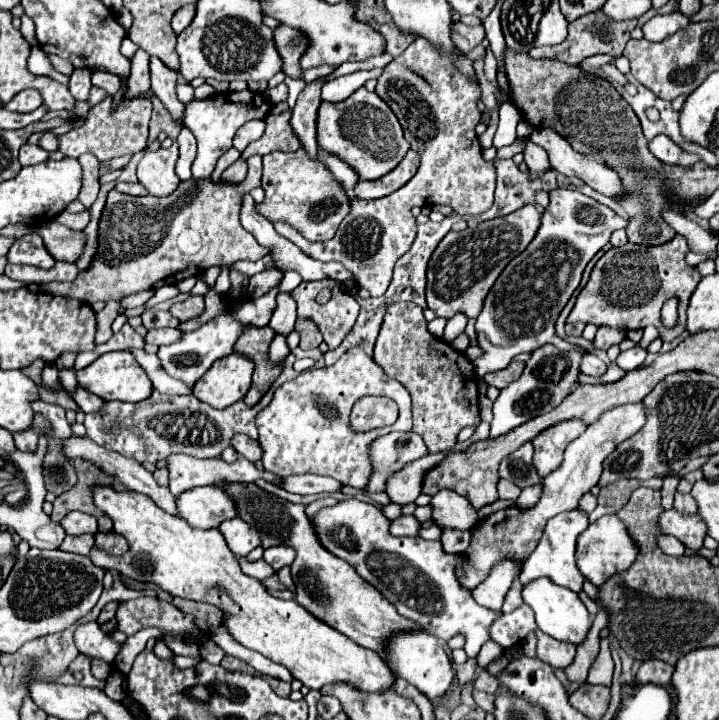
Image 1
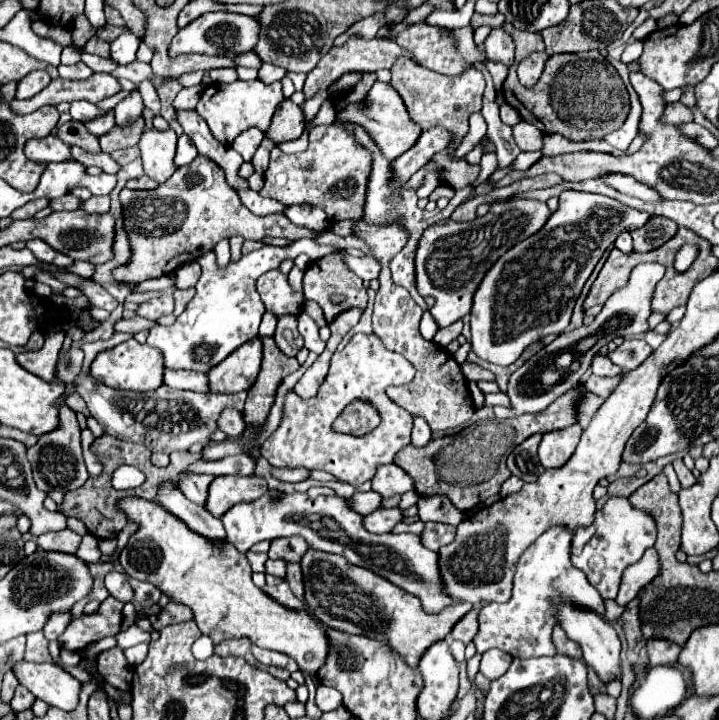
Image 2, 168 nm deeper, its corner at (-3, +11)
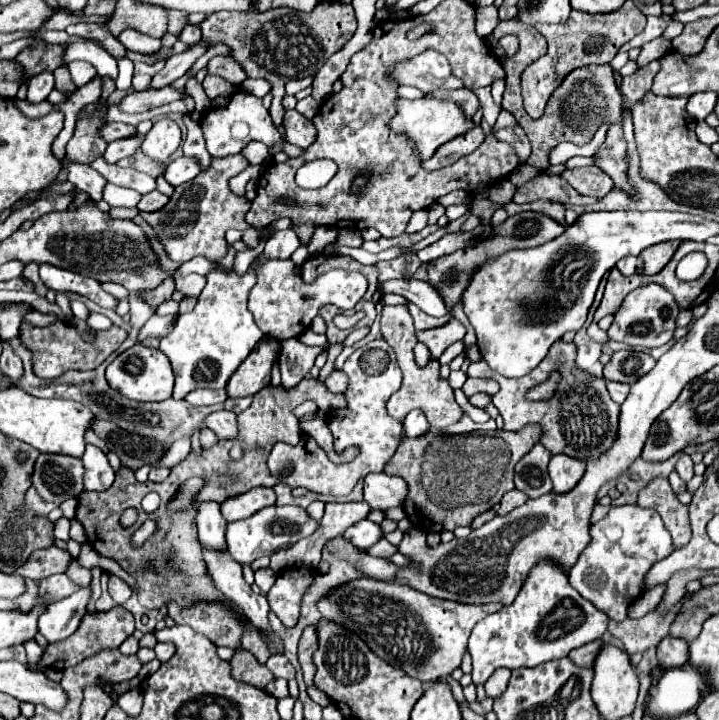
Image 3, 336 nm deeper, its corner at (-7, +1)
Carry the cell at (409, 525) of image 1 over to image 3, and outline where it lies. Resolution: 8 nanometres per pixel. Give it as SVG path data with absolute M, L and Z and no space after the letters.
M363 519L363 521L355 523L355 525L351 525L351 527L343 533L343 537L345 537L347 541L355 543L355 547L367 549L367 547L375 545L379 539L383 539L383 531L381 531L381 525L379 525L379 523L373 523L373 521L369 521L369 519Z

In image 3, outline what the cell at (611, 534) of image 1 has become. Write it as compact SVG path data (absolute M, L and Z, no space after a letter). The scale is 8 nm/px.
M639 505L611 507L605 519L591 525L591 543L579 555L575 567L569 569L569 583L585 599L607 611L609 619L625 621L629 605L643 593L643 575L651 565L673 551L671 535L659 513Z

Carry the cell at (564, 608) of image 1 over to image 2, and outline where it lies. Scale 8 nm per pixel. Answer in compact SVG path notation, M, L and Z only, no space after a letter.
M561 605L559 607L559 621L561 621L561 627L567 631L569 639L577 641L583 649L583 659L585 663L597 673L597 677L607 685L611 683L613 679L621 679L621 659L619 659L619 653L621 653L621 641L613 629L613 625L609 621L605 621L603 617L595 615L595 613L589 613L585 609L577 609L575 605Z

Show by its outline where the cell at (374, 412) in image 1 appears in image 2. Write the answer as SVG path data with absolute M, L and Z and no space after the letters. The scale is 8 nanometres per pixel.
M357 401L357 405L349 405L332 424L332 429L337 433L351 433L355 437L367 435L379 425L379 413L363 401Z

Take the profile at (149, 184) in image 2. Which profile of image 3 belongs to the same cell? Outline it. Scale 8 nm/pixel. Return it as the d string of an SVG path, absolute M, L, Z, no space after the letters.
M155 189L155 191L145 193L145 195L141 197L137 209L139 209L139 211L157 211L157 209L163 207L167 201L169 201L169 197L163 195L163 193L159 193L159 191Z

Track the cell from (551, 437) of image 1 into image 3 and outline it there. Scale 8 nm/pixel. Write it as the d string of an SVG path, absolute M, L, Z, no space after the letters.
M565 453L551 455L549 477L553 481L553 491L555 493L569 491L583 477L583 471L585 471L585 461L573 459L573 457L565 455Z

